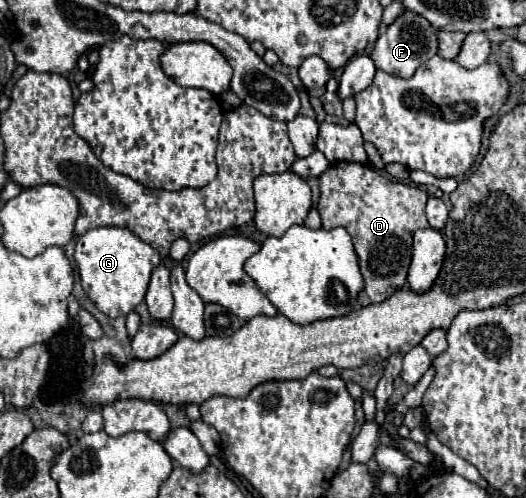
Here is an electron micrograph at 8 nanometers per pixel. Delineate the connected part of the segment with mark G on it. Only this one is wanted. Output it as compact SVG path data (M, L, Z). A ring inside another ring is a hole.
M125 227L89 229L85 235L77 237L73 257L83 291L97 305L97 309L109 317L127 315L145 299L151 271L161 263L159 253Z

